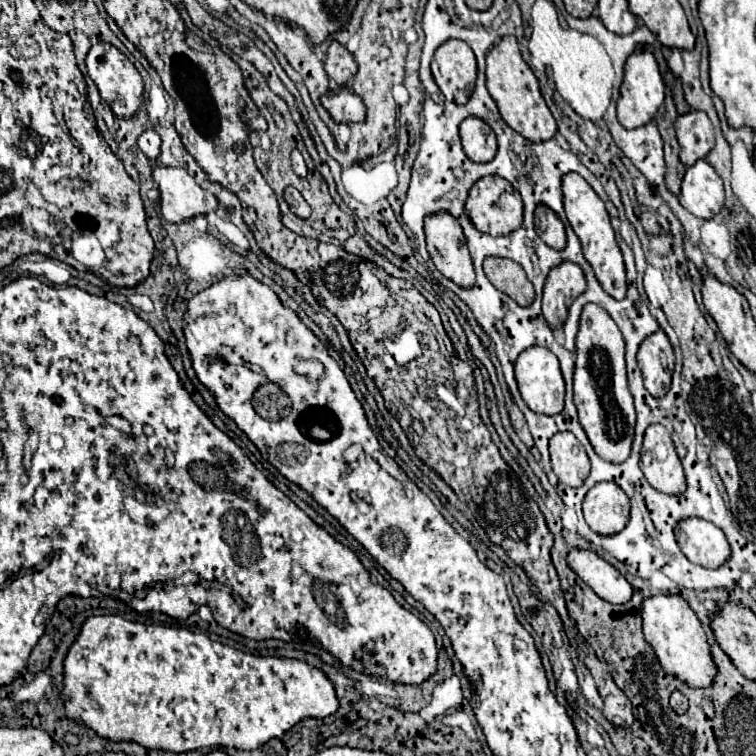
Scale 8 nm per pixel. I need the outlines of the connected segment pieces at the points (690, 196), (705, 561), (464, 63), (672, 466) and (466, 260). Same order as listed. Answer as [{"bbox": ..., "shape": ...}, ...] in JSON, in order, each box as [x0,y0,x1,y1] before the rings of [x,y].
[{"bbox":[679,160,723,220],"shape":[[[699,160],[687,168],[683,178],[683,200],[679,194],[679,202],[691,214],[703,220],[719,214],[723,206],[723,180],[717,176],[713,166]]]},{"bbox":[675,518,731,568],"shape":[[[685,518],[675,528],[675,538],[683,554],[699,566],[721,568],[731,554],[731,546],[723,532],[703,520],[703,518]]]},{"bbox":[431,40,477,104],"shape":[[[447,40],[441,44],[431,62],[433,78],[447,100],[465,104],[473,94],[477,80],[475,54],[463,40]]]},{"bbox":[641,424,687,496],"shape":[[[653,424],[645,432],[641,470],[649,484],[659,492],[677,496],[687,490],[685,472],[675,452],[671,434],[661,424]]]},{"bbox":[423,212,475,288],"shape":[[[437,212],[427,216],[423,228],[435,268],[463,288],[473,286],[475,270],[459,222],[449,212]]]}]

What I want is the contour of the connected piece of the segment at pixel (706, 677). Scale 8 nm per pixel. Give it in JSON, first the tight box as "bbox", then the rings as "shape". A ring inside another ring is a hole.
{"bbox":[643,594,715,688],"shape":[[[659,594],[643,600],[643,634],[653,646],[663,670],[691,688],[709,688],[715,682],[715,662],[705,636],[705,630],[681,596]]]}

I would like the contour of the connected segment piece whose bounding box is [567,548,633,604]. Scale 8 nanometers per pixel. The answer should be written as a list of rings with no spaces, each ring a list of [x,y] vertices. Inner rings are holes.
[[[571,550],[567,556],[569,566],[577,576],[603,600],[611,604],[625,604],[633,596],[631,584],[609,562],[591,550]]]

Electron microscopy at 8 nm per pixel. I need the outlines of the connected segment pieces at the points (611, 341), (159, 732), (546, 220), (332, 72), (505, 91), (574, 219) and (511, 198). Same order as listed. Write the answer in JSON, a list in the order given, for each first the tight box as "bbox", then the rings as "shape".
[{"bbox":[573,304,635,464],"shape":[[[587,304],[581,314],[573,390],[579,410],[579,422],[587,432],[595,452],[611,464],[625,462],[631,454],[635,436],[635,408],[633,396],[627,388],[625,372],[625,342],[617,324],[597,304]]]},{"bbox":[61,616,339,752],"shape":[[[89,616],[81,624],[81,632],[75,642],[69,646],[67,656],[63,660],[63,690],[61,698],[65,702],[65,714],[69,720],[79,722],[97,732],[97,736],[113,740],[113,742],[137,742],[149,750],[167,750],[167,752],[191,752],[205,746],[223,746],[237,750],[255,750],[269,742],[275,736],[283,736],[283,732],[291,730],[297,722],[305,718],[325,718],[339,710],[339,698],[335,694],[335,686],[325,672],[297,658],[283,656],[253,656],[241,650],[229,648],[221,642],[211,640],[204,633],[193,633],[185,628],[165,628],[165,626],[145,626],[141,622],[129,622],[121,616]]]},{"bbox":[535,206,567,250],"shape":[[[539,206],[535,210],[535,230],[537,230],[539,238],[553,250],[563,250],[567,246],[565,226],[557,218],[557,214],[553,210],[549,210],[547,206]]]},{"bbox":[323,40,357,86],"shape":[[[335,40],[331,42],[323,64],[325,64],[329,78],[339,86],[347,84],[353,78],[353,74],[357,72],[357,62],[355,62],[353,54],[343,44],[339,44]]]},{"bbox":[487,36,557,142],"shape":[[[513,36],[503,38],[487,54],[487,90],[495,100],[501,118],[523,138],[531,142],[545,142],[555,136],[557,124],[539,92],[539,82],[527,62],[521,58],[519,42]]]},{"bbox":[563,172,627,300],"shape":[[[567,172],[563,176],[563,206],[567,220],[573,228],[573,232],[581,240],[583,254],[587,262],[593,266],[593,272],[603,286],[603,290],[613,296],[615,300],[623,300],[627,294],[627,280],[625,280],[625,264],[623,264],[623,254],[615,242],[615,232],[611,228],[609,214],[605,210],[603,200],[595,194],[595,190],[585,182],[583,176],[577,172]]]},{"bbox":[467,176,523,236],"shape":[[[485,176],[473,184],[467,198],[467,216],[475,224],[477,230],[487,232],[491,236],[501,236],[517,230],[523,224],[523,202],[521,194],[499,176]]]}]

